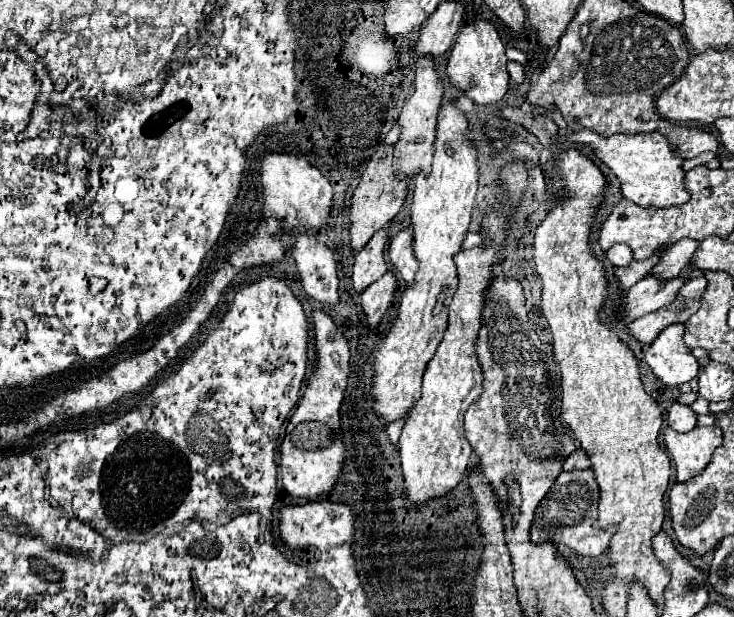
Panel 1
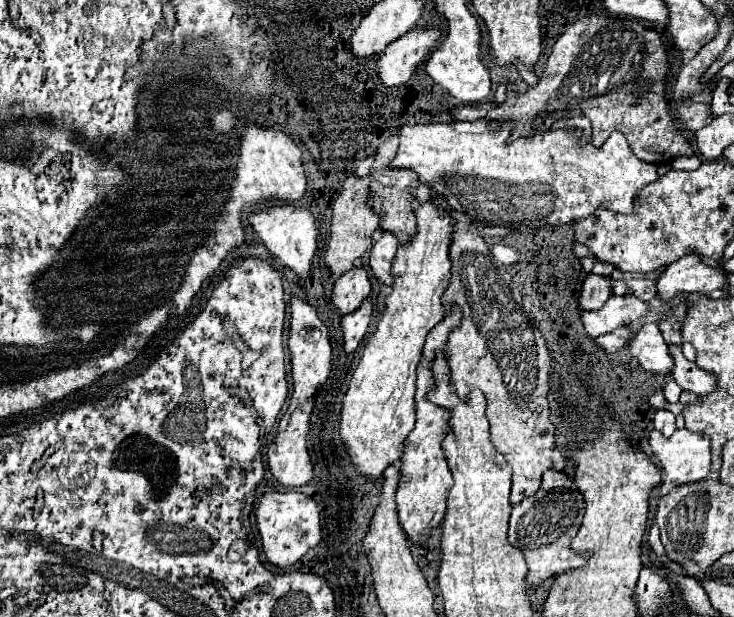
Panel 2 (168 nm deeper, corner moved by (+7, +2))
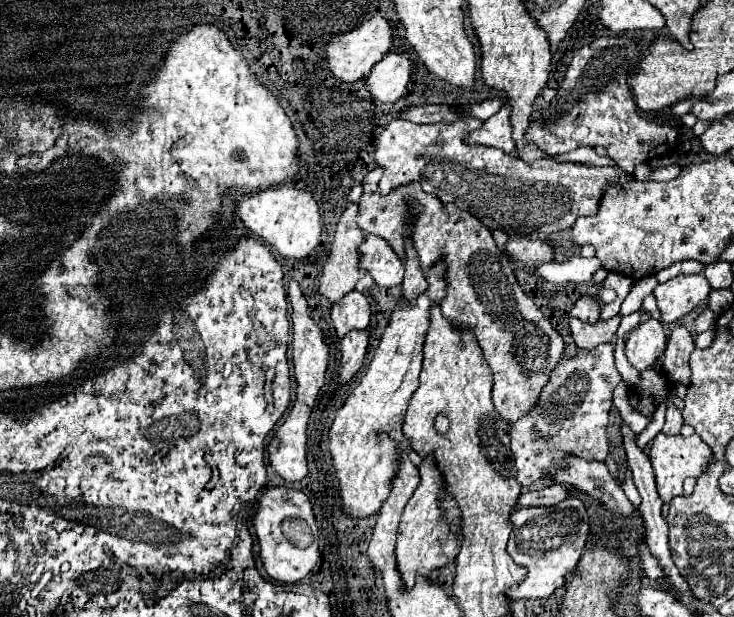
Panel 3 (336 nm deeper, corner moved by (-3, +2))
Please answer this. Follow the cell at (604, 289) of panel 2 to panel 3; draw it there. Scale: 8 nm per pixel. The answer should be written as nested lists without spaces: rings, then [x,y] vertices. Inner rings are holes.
[[[585,295],[585,297],[581,297],[581,299],[575,303],[575,307],[569,311],[569,317],[577,317],[577,319],[581,319],[581,321],[585,321],[585,323],[597,323],[597,321],[599,321],[599,311],[601,311],[599,301],[597,301],[595,297]]]

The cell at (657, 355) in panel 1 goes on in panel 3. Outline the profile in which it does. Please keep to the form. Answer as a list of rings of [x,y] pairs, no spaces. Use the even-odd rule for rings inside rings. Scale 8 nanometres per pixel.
[[[647,319],[629,333],[625,341],[625,357],[637,371],[643,371],[647,367],[653,367],[665,345],[667,337],[663,325],[657,319]]]

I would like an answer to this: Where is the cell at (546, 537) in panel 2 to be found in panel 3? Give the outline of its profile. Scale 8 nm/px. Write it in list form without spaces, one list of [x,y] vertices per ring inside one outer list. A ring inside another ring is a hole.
[[[565,499],[563,503],[555,505],[555,509],[519,509],[511,517],[511,537],[507,545],[507,553],[513,557],[513,561],[527,569],[527,577],[519,583],[509,587],[505,593],[509,599],[543,599],[553,595],[557,589],[565,585],[567,575],[571,575],[581,559],[587,535],[589,535],[589,517],[587,509],[579,499]]]

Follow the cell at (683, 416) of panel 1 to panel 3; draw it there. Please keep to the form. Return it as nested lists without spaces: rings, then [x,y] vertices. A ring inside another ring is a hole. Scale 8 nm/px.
[[[669,403],[669,405],[667,405],[667,415],[665,415],[663,433],[667,433],[667,435],[679,435],[681,427],[683,427],[683,417],[681,417],[681,411],[679,411],[673,403]]]

